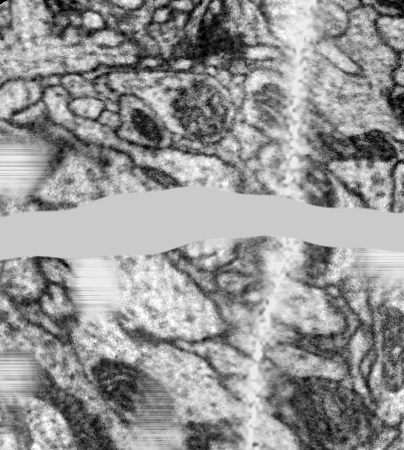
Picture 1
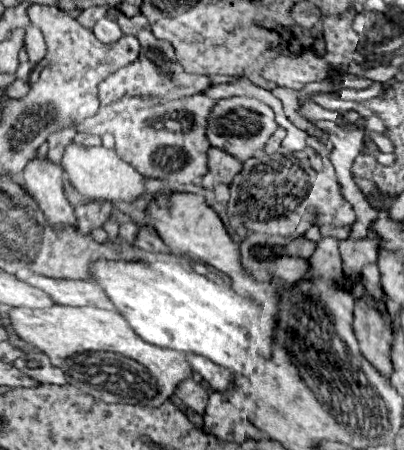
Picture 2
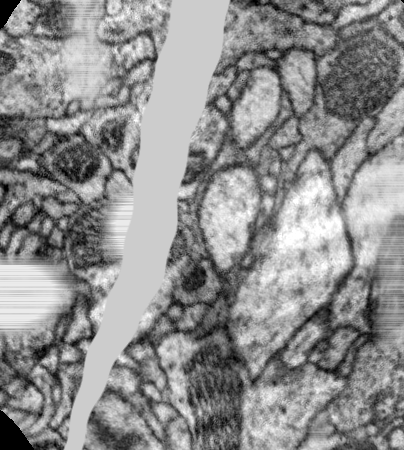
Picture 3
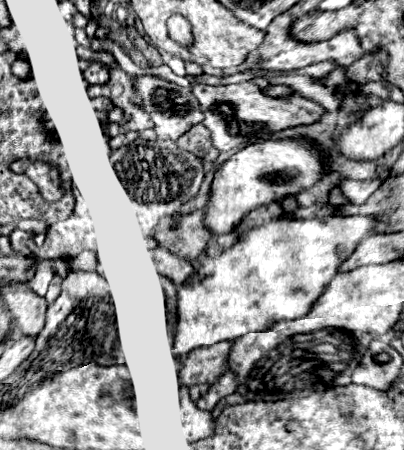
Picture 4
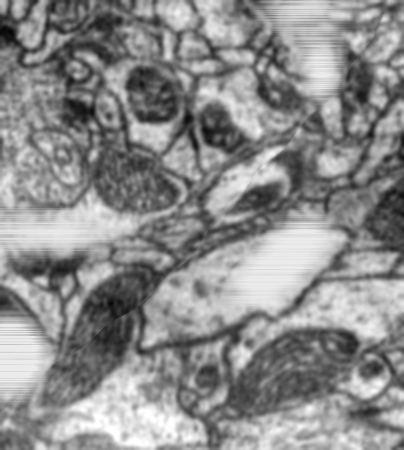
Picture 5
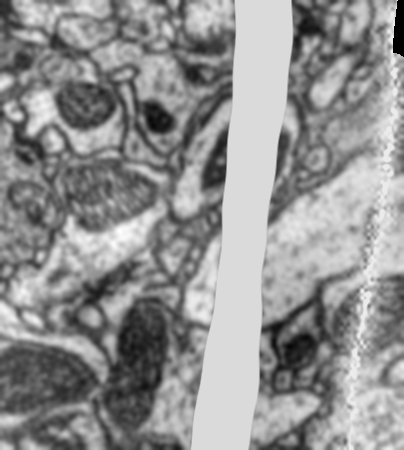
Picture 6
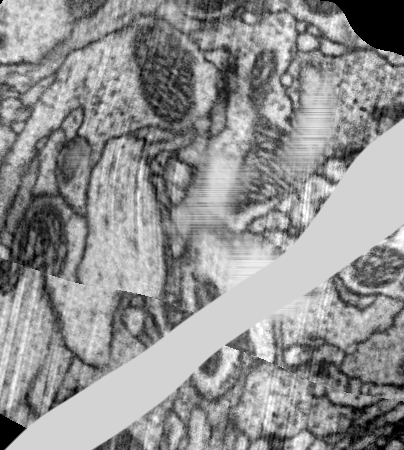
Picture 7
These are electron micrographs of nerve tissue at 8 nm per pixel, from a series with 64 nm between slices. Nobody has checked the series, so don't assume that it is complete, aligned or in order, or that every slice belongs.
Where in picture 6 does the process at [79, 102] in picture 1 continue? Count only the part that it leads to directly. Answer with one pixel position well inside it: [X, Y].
[184, 405]

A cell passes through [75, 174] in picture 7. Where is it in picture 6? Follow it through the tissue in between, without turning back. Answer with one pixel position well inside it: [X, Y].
[294, 345]

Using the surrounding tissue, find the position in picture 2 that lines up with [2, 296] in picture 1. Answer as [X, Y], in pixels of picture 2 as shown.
[227, 442]

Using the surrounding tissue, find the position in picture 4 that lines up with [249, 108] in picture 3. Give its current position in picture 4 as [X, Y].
[354, 135]

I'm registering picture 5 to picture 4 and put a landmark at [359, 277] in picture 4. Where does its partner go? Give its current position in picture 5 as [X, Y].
[330, 291]

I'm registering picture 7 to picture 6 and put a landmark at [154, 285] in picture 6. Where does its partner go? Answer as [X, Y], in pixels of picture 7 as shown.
[186, 135]

